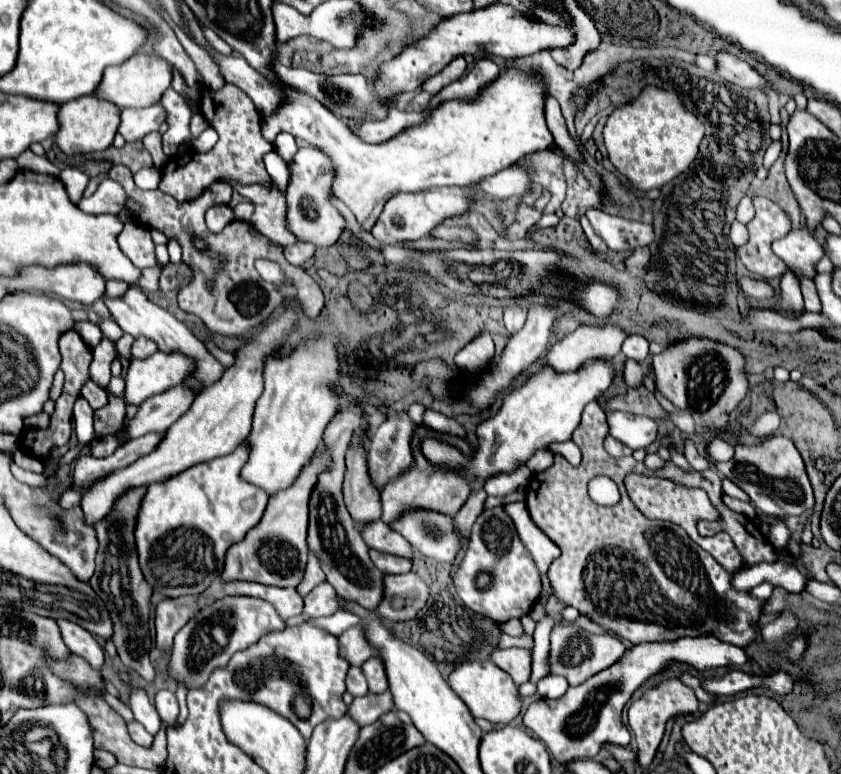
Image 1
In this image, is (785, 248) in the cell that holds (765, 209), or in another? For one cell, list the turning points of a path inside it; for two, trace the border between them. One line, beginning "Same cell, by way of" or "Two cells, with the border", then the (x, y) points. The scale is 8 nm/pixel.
Two cells, with the border (789, 270), (786, 263), (782, 259), (777, 258), (771, 246), (773, 242), (783, 239), (788, 235), (792, 229)

